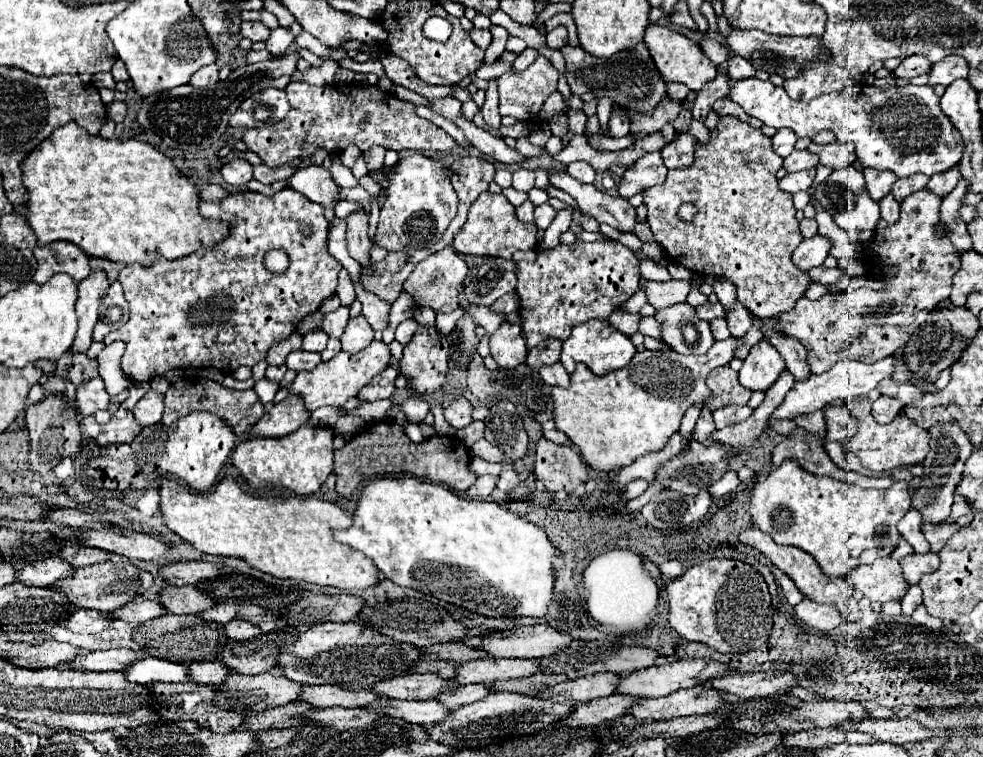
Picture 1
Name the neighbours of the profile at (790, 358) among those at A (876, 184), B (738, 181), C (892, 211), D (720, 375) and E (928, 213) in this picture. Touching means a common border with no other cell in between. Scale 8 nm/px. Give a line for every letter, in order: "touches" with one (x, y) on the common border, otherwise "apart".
A: apart
B: touches (767, 317)
C: apart
D: apart
E: touches (800, 343)

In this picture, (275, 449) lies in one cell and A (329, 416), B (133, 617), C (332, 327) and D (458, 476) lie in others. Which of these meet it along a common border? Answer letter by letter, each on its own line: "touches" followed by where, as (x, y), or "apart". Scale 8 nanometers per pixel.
A: touches (320, 425)
B: apart
C: apart
D: touches (333, 460)

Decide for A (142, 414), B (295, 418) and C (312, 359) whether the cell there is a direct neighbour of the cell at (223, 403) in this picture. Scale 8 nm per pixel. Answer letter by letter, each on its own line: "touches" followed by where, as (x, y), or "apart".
A: touches (163, 408)
B: touches (256, 423)
C: apart

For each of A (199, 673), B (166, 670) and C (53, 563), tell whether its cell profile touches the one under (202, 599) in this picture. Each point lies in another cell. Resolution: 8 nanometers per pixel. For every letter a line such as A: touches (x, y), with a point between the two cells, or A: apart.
A: apart
B: apart
C: apart

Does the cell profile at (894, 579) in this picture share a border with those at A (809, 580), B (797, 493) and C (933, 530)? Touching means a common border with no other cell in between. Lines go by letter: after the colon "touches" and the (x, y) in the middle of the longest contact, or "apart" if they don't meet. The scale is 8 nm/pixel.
A: touches (851, 582)
B: touches (866, 563)
C: apart

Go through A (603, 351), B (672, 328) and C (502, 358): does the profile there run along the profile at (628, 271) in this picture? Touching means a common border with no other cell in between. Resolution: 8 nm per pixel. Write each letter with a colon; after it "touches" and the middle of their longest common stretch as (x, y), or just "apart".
A: touches (583, 323)
B: apart
C: touches (524, 338)

